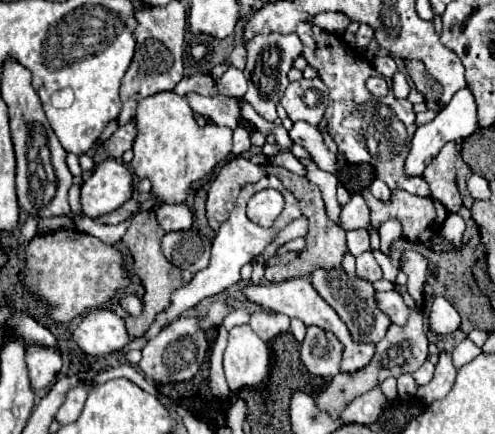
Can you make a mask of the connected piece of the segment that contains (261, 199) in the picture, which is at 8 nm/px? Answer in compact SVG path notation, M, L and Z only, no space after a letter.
M263 189L249 199L247 217L261 227L271 227L273 221L281 215L283 207L285 207L285 201L279 191Z

